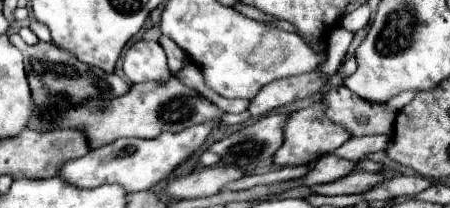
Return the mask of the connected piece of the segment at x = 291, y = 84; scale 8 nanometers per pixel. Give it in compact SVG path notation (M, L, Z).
M317 70L309 72L309 74L299 74L299 76L291 76L291 78L283 78L283 80L275 80L271 84L267 84L249 104L249 112L253 118L263 116L265 112L291 104L295 100L301 100L305 96L313 96L323 84L327 82L327 78L317 76Z

